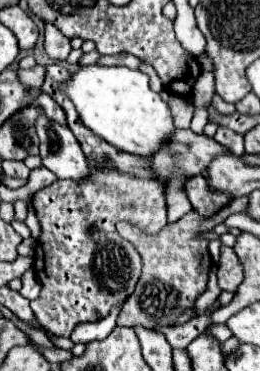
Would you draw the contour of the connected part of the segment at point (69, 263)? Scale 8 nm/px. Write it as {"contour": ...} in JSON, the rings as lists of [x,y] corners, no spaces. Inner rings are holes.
{"contour":[[[59,63],[47,65],[45,69],[47,73],[41,91],[57,99],[63,107],[69,129],[83,151],[109,155],[109,177],[93,173],[87,181],[55,181],[37,191],[29,201],[41,225],[35,249],[35,273],[41,283],[41,295],[31,301],[31,309],[41,327],[53,335],[69,337],[75,325],[107,317],[109,309],[115,307],[117,301],[125,301],[135,289],[141,273],[141,257],[115,229],[119,221],[125,221],[125,209],[127,223],[141,227],[147,235],[157,235],[167,225],[167,209],[163,183],[153,177],[143,159],[111,147],[83,127],[73,103],[57,89],[57,85],[69,79],[71,73]],[[89,227],[99,227],[97,235],[91,235]]]}

